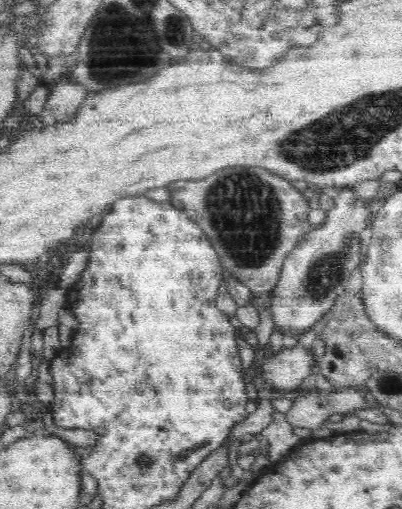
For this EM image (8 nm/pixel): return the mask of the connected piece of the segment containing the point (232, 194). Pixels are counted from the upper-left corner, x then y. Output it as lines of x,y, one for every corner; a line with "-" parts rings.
228,167
211,174
202,180
179,180
170,183
166,187
171,196
168,202
200,225
220,256
227,275
234,276
249,287
252,297
269,294
278,283
288,254
312,230
308,222
308,212
311,210
309,199
304,198
292,186
291,181
262,167

